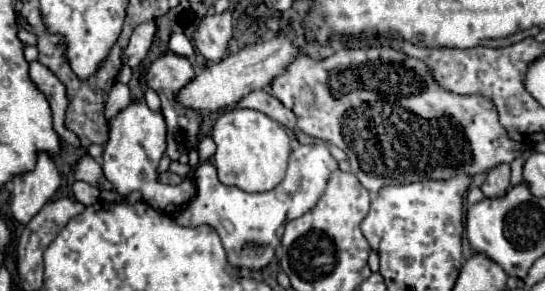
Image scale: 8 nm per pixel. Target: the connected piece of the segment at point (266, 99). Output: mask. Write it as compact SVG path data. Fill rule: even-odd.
M261 89L261 91L253 91L251 95L243 97L237 107L249 107L249 109L255 109L255 111L261 111L265 115L269 115L271 119L279 121L281 125L293 129L295 123L297 123L297 117L293 115L291 109L287 109L279 99L275 99L269 91Z

